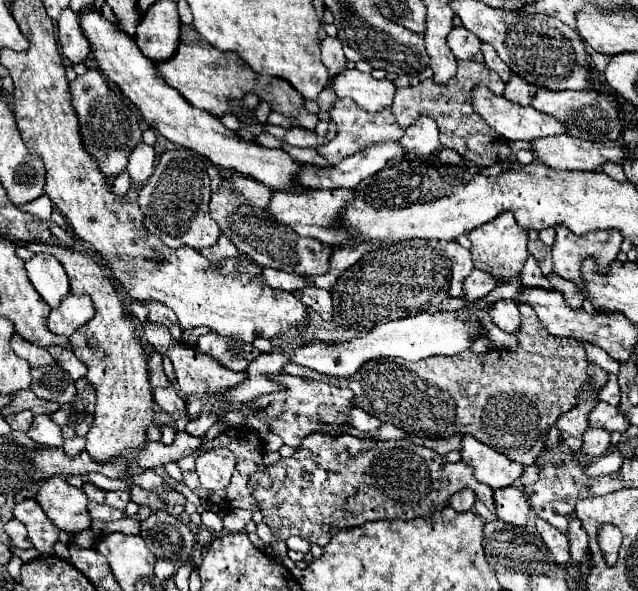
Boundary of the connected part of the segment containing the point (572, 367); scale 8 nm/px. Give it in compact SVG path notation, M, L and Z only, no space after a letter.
M531 306L519 308L521 328L513 334L517 338L515 350L495 348L483 354L465 350L455 356L431 356L419 362L379 358L379 362L367 362L355 378L347 380L331 378L295 364L283 366L283 372L337 388L347 386L355 394L353 406L407 434L419 434L421 438L471 434L509 460L531 466L545 448L549 428L575 404L579 386L591 378L595 386L601 388L607 382L607 372L587 364L583 346L573 338L547 334L547 330L539 326Z

